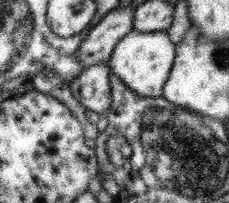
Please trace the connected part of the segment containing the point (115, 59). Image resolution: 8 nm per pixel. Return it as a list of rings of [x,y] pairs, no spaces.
[[[132,30],[123,40],[115,46],[111,54],[111,60],[107,62],[111,72],[118,75],[120,79],[136,94],[146,98],[158,98],[163,96],[164,85],[175,64],[175,44],[170,37],[163,32],[144,33]]]

